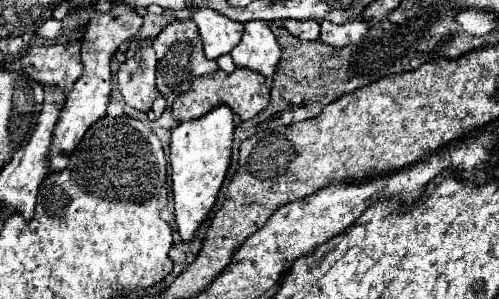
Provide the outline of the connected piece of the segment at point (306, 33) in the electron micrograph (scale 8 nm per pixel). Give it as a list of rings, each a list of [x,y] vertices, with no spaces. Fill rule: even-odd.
[[[283,19],[281,25],[295,37],[315,41],[319,39],[319,21],[307,19],[307,21],[297,21],[297,19]]]

